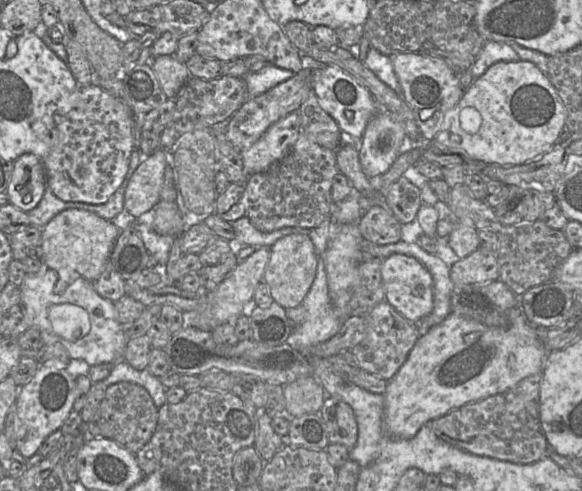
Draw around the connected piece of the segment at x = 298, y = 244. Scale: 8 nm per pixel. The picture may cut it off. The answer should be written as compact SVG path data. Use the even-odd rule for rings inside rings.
M295 232L278 239L271 246L263 276L263 281L270 288L273 301L284 309L299 306L315 278L317 259L313 243L306 232Z

